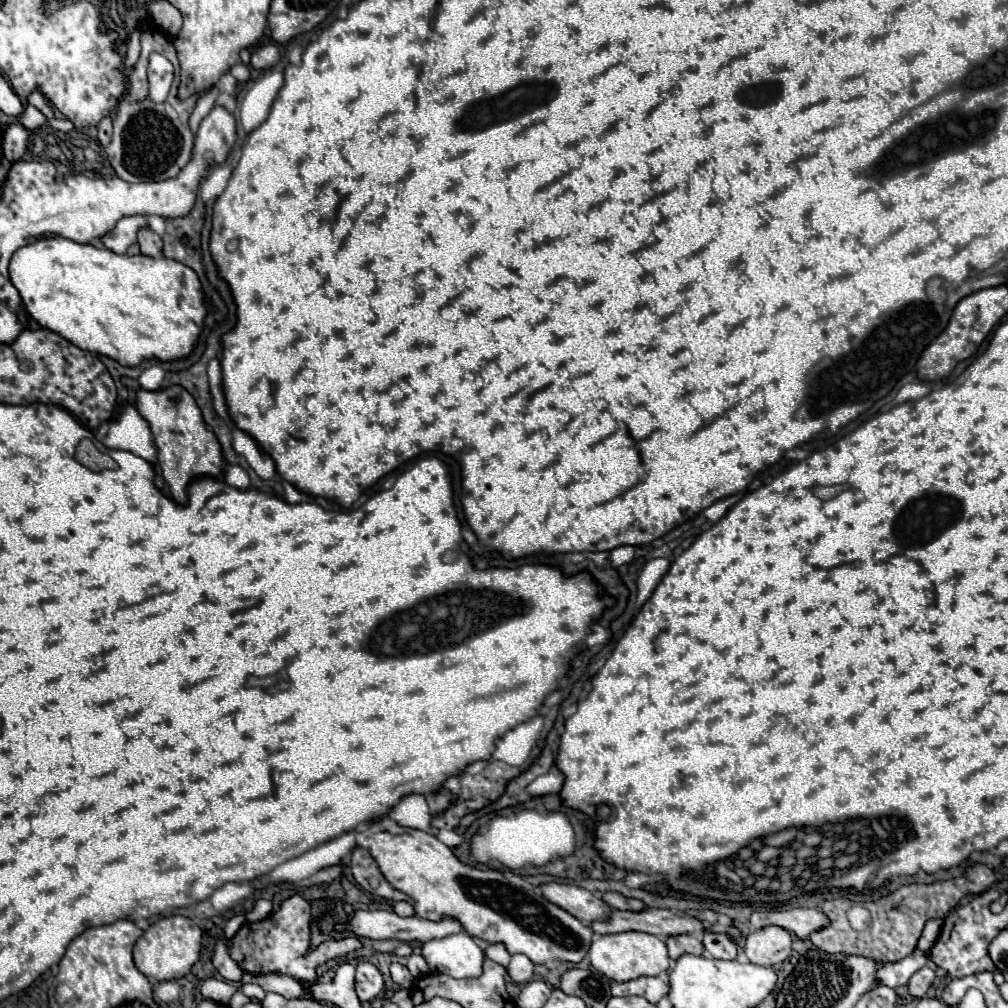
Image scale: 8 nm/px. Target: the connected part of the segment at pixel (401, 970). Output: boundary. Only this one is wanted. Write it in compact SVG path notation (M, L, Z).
M392 963L392 965L390 965L390 977L392 977L392 981L394 981L396 985L400 985L400 987L412 989L412 985L414 985L414 977L412 977L410 971L408 971L404 965L400 965L400 963Z

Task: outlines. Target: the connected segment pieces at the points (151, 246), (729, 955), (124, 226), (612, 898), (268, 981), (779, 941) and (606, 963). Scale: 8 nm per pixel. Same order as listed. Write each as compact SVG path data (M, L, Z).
M150 227L140 229L138 243L140 243L140 253L142 255L150 255L150 257L160 257L162 255L162 239Z
M704 933L704 949L708 957L734 961L736 959L736 945L726 937L718 933Z
M132 215L132 217L122 217L116 227L100 237L100 243L114 253L126 253L126 249L136 243L136 233L140 227L148 225L144 215Z
M604 893L604 901L612 907L612 909L632 909L632 913L636 913L636 909L646 909L646 905L638 899L626 899L620 893Z
M244 973L242 983L258 983L264 991L274 991L286 999L298 999L302 995L300 981L280 975L280 973L268 973L268 975L248 975Z
M764 927L746 937L744 953L754 965L774 967L784 963L792 953L792 937L788 931L780 927Z
M614 933L604 935L602 939L596 939L590 947L590 959L594 969L598 969L602 975L614 981L632 981L636 977L656 977L660 973L666 973L670 969L672 959L668 957L668 949L664 941L650 933Z

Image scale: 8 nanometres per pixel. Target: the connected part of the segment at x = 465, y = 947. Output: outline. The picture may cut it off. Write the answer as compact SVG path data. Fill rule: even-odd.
M454 933L442 939L432 939L422 945L422 955L432 973L444 973L454 979L480 977L486 961L484 949L466 933Z

